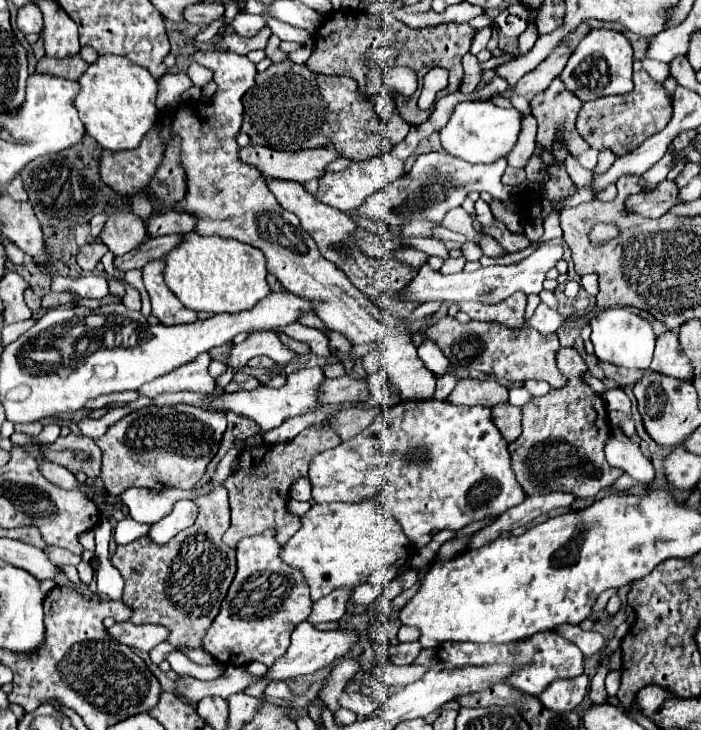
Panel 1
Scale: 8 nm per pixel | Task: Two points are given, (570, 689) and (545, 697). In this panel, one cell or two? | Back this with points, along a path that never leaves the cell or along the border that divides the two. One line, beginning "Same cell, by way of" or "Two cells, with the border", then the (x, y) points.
Same cell, by way of (559, 686)

